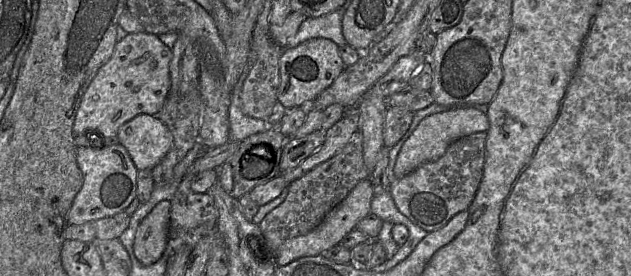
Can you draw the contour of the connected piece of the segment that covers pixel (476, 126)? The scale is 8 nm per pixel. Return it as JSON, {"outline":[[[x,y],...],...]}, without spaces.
{"outline":[[[472,107],[429,115],[419,123],[403,143],[396,159],[394,174],[397,179],[401,179],[422,164],[440,158],[454,141],[472,133],[487,132],[488,129],[488,116],[483,111]]]}

